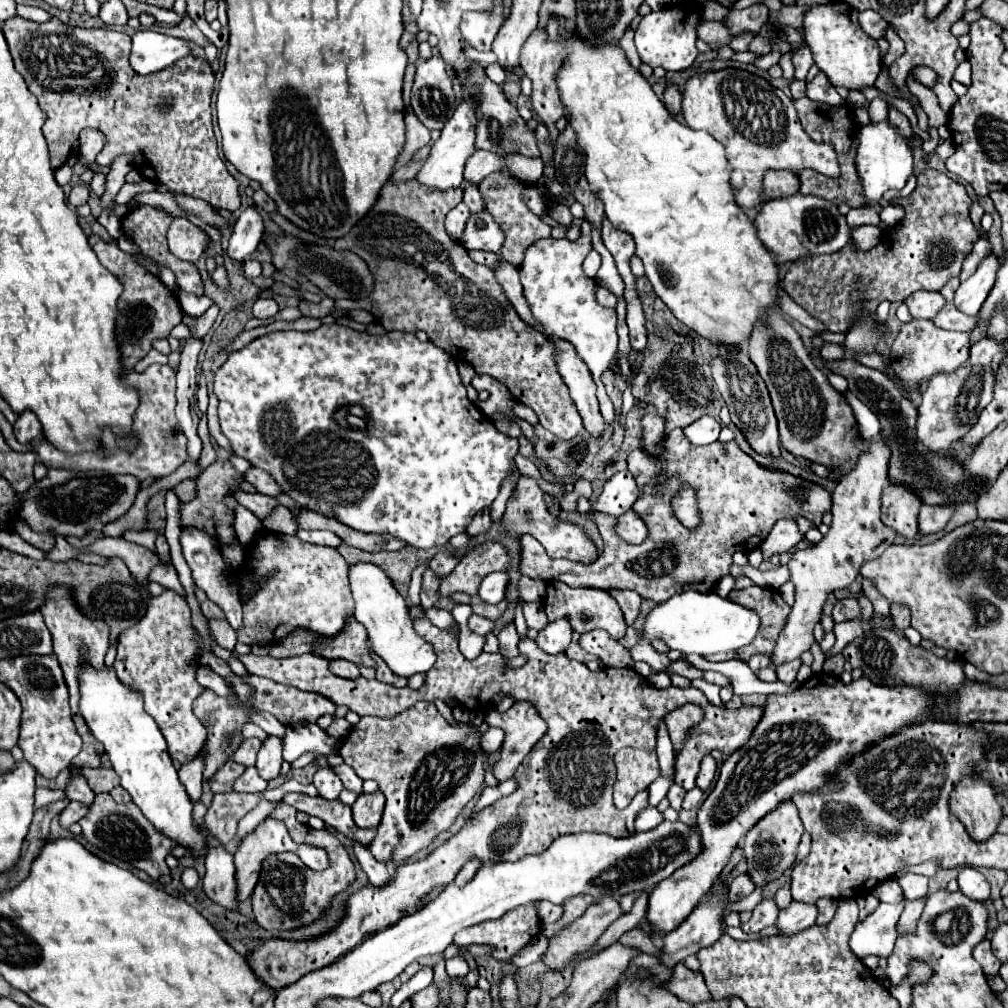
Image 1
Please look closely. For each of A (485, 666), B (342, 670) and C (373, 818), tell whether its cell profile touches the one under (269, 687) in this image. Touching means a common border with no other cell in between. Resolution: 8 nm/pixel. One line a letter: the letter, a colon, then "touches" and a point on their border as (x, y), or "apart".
A: touches (295, 687)
B: apart
C: apart

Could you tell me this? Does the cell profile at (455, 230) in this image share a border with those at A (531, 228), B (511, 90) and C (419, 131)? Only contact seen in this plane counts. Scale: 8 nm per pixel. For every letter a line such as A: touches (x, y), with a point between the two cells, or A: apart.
A: apart
B: apart
C: apart

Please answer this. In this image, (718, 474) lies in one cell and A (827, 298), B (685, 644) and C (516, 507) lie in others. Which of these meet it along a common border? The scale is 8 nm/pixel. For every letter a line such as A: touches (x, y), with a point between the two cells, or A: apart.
A: apart
B: touches (684, 590)
C: touches (556, 558)

